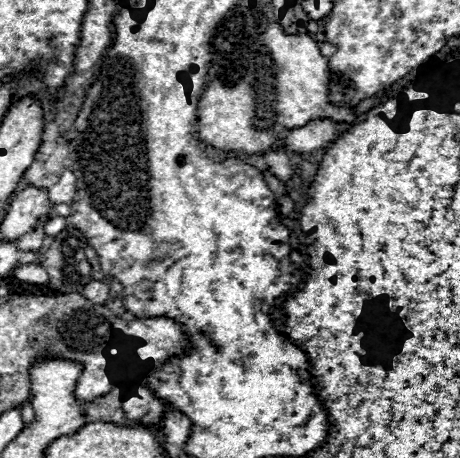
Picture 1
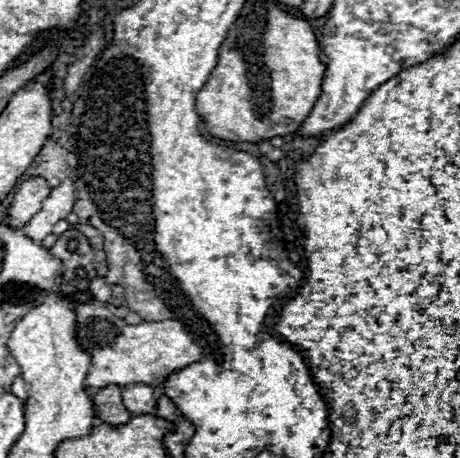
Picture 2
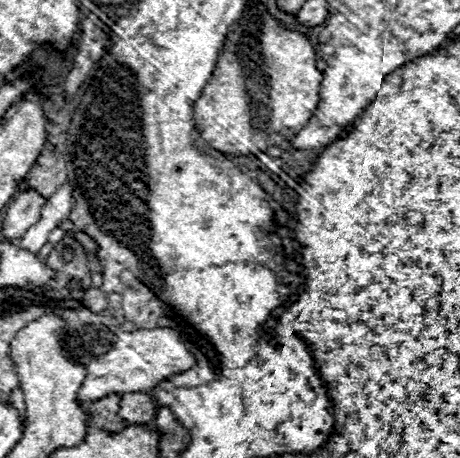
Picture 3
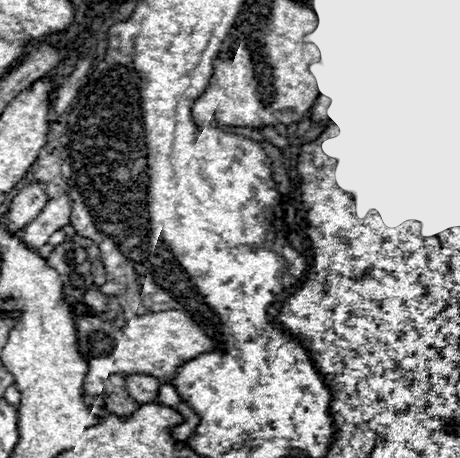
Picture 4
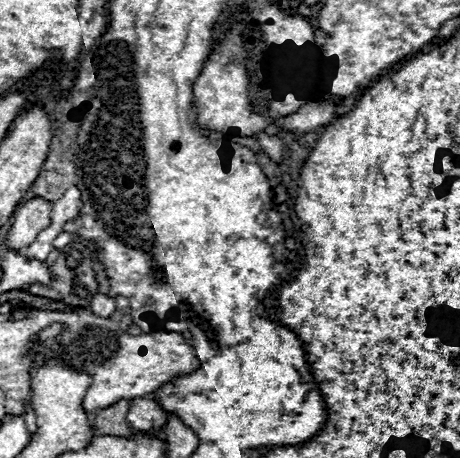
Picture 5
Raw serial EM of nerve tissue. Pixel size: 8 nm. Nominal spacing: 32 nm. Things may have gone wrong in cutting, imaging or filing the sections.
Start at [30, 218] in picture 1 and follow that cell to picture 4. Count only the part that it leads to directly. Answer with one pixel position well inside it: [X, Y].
[30, 201]

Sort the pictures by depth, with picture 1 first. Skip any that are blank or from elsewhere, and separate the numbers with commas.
1, 5, 3, 2, 4

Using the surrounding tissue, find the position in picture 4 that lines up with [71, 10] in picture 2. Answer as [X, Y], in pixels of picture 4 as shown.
[66, 20]

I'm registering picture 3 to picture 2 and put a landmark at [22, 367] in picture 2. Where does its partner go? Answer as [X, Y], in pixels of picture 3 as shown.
[19, 376]

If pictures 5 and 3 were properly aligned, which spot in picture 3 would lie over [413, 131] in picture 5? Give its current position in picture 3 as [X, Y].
[421, 136]

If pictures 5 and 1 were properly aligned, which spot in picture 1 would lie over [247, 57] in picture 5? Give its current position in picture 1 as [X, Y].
[252, 71]

